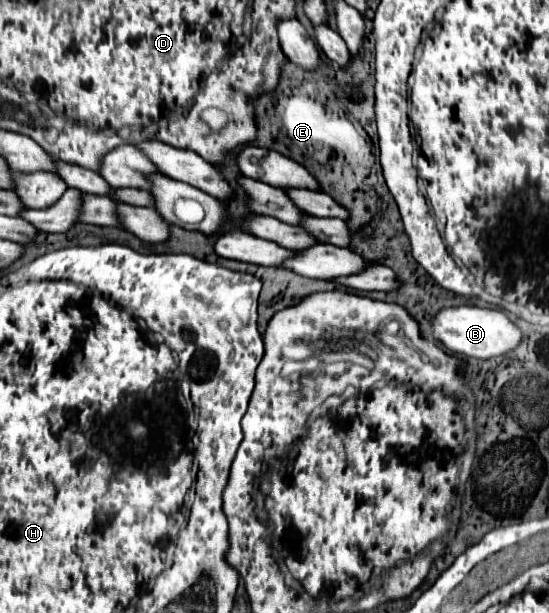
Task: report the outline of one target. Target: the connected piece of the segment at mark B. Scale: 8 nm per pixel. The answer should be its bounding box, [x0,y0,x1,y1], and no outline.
[433,306,521,358]

